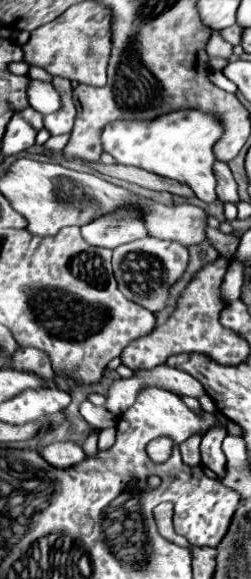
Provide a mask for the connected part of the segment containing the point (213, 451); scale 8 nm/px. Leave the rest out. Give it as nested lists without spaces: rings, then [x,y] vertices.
[[[213,428],[209,430],[203,440],[201,440],[201,460],[203,460],[203,466],[211,468],[215,474],[217,474],[217,480],[223,480],[225,476],[225,454],[221,450],[221,442],[223,438],[227,436],[227,430],[225,428]]]

